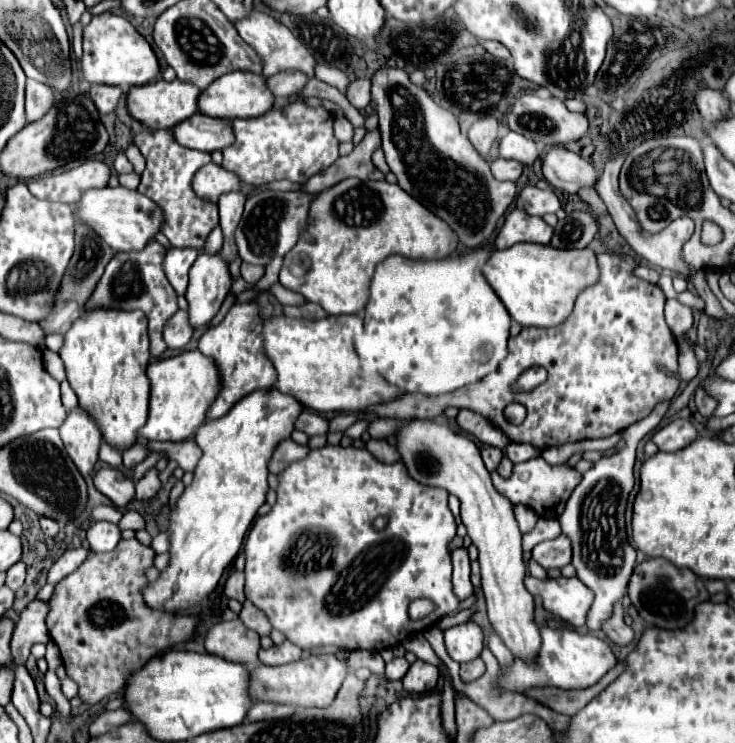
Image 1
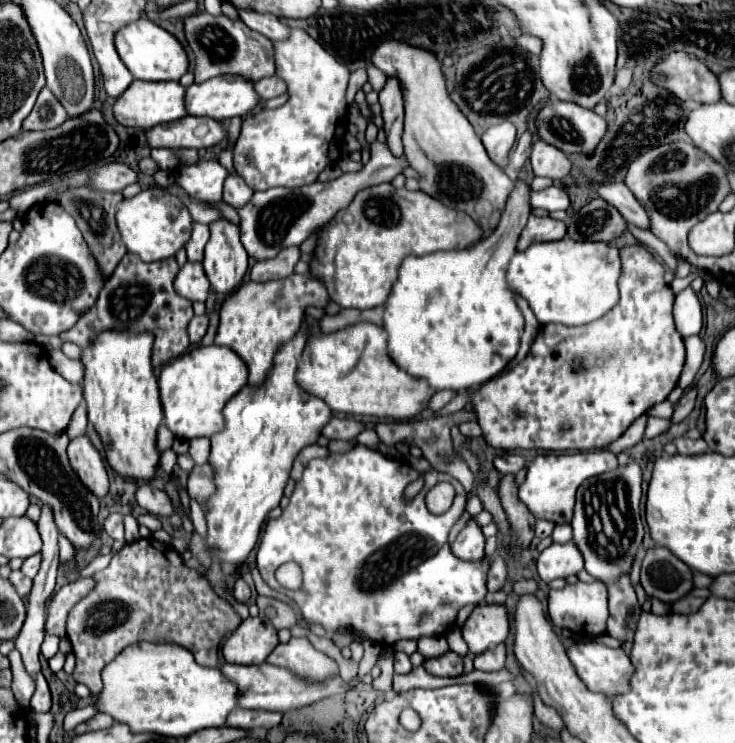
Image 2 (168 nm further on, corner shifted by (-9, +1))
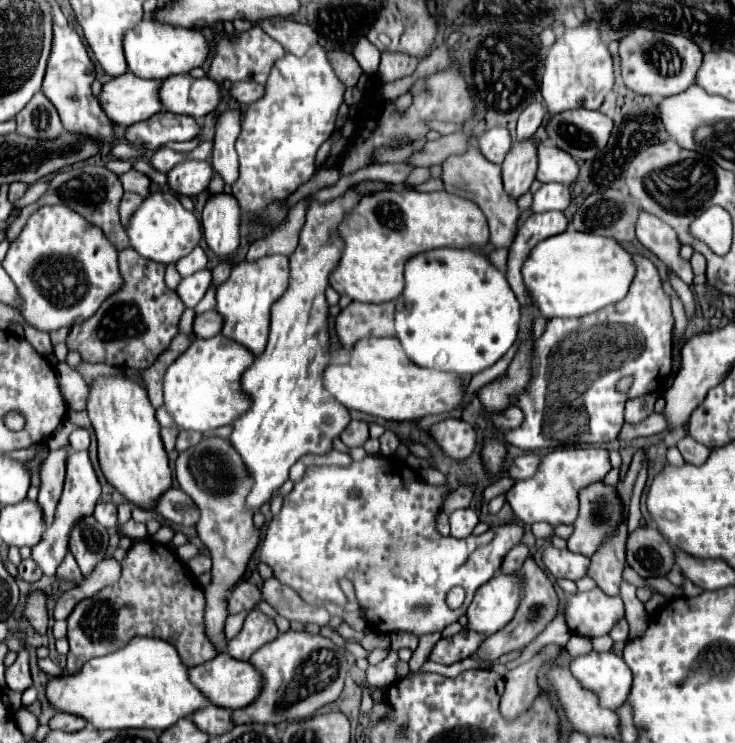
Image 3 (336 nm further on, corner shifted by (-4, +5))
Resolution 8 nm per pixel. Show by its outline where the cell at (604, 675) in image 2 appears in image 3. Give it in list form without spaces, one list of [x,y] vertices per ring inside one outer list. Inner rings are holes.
[[[595,652],[571,660],[571,672],[581,680],[583,688],[599,694],[607,708],[619,708],[631,690],[631,670],[621,656],[613,652]]]

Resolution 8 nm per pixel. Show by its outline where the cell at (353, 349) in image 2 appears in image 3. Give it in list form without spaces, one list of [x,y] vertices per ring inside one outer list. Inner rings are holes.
[[[361,338],[355,348],[349,352],[347,348],[333,348],[329,352],[329,364],[323,370],[323,386],[331,392],[331,396],[341,402],[349,410],[359,410],[371,416],[379,416],[385,420],[419,420],[429,414],[441,414],[455,408],[463,398],[461,376],[451,376],[449,372],[435,372],[429,368],[419,368],[403,356],[397,338]]]

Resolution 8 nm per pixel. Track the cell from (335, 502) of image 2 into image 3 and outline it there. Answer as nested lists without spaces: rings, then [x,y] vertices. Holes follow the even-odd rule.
[[[365,456],[363,460],[351,462],[345,468],[311,466],[285,496],[281,512],[269,522],[267,534],[259,548],[259,560],[273,570],[273,578],[293,588],[311,606],[325,606],[327,602],[345,606],[347,598],[339,586],[339,580],[349,578],[355,586],[357,604],[375,632],[413,632],[417,636],[441,632],[451,622],[457,622],[461,614],[465,614],[477,588],[495,576],[503,556],[515,544],[519,544],[523,534],[521,526],[503,524],[489,528],[489,534],[469,536],[463,540],[441,536],[435,528],[435,522],[449,492],[449,484],[427,484],[399,458]],[[353,490],[359,494],[353,496]],[[453,586],[463,586],[467,594],[465,604],[459,610],[449,610],[445,604],[445,594]]]

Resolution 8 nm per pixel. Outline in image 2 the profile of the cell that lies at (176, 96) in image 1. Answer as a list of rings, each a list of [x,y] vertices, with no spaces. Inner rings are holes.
[[[134,80],[120,96],[120,100],[114,102],[114,118],[122,126],[136,126],[136,128],[152,128],[156,124],[166,124],[172,120],[180,120],[186,116],[184,108],[184,86],[180,82],[142,82]]]

